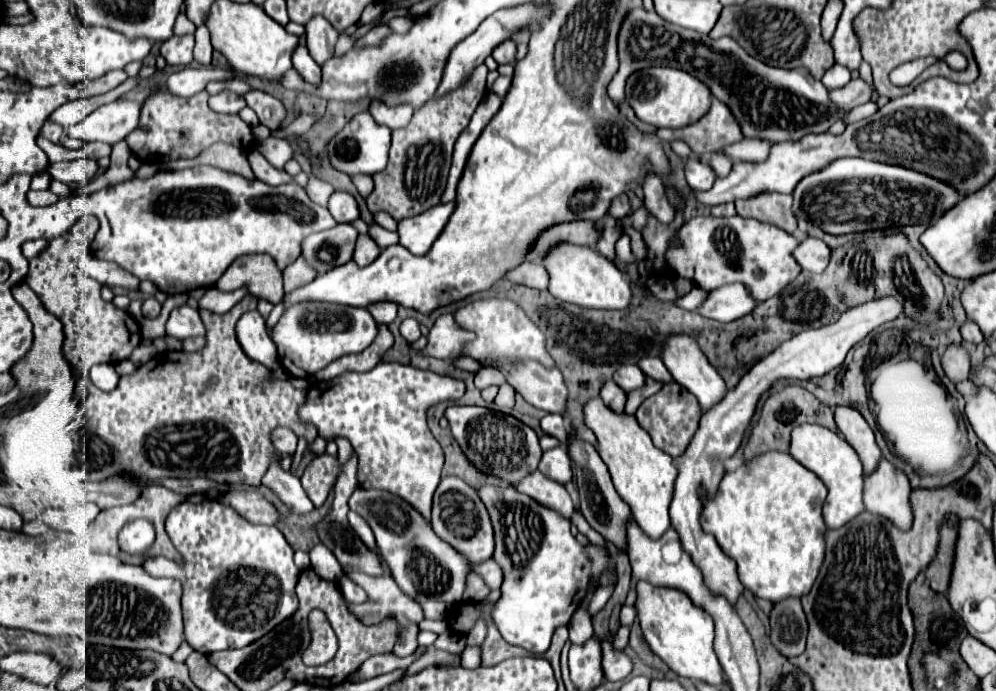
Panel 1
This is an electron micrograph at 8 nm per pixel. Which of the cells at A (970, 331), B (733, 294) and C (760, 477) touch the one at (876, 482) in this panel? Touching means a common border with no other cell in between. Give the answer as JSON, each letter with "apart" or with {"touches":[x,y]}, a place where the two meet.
{"A":"apart","B":"apart","C":"apart"}

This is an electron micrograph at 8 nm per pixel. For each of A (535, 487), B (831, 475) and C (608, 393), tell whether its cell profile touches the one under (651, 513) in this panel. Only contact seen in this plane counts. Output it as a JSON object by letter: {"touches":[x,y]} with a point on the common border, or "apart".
{"A":"apart","B":"apart","C":{"touches":[609,407]}}

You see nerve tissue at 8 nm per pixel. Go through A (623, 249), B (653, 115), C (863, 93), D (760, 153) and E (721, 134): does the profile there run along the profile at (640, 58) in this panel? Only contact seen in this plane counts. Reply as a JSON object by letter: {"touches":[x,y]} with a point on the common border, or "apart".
{"A":"apart","B":{"touches":[669,67]},"C":{"touches":[839,108]},"D":{"touches":[757,139]},"E":{"touches":[731,113]}}

